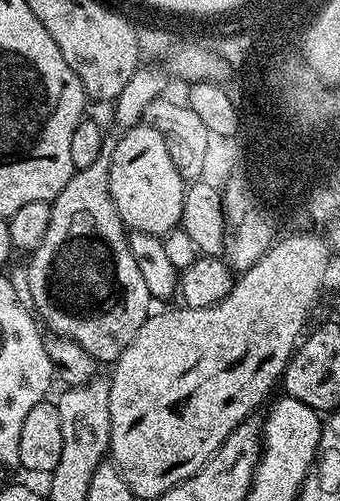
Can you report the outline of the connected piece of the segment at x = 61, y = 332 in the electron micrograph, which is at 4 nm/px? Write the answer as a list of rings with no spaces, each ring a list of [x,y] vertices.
[[[107,129],[105,136],[101,156],[89,168],[75,170],[68,184],[64,184],[62,191],[50,203],[52,221],[48,224],[48,232],[40,248],[29,255],[26,286],[30,289],[29,301],[32,306],[34,301],[33,309],[37,317],[43,323],[46,321],[57,337],[80,344],[80,348],[91,354],[98,364],[113,364],[122,355],[124,348],[132,344],[136,332],[140,332],[150,317],[152,299],[148,284],[144,284],[144,276],[140,273],[140,264],[136,264],[136,256],[132,256],[127,227],[122,224],[110,191],[110,154],[114,145],[122,139],[123,131]]]

